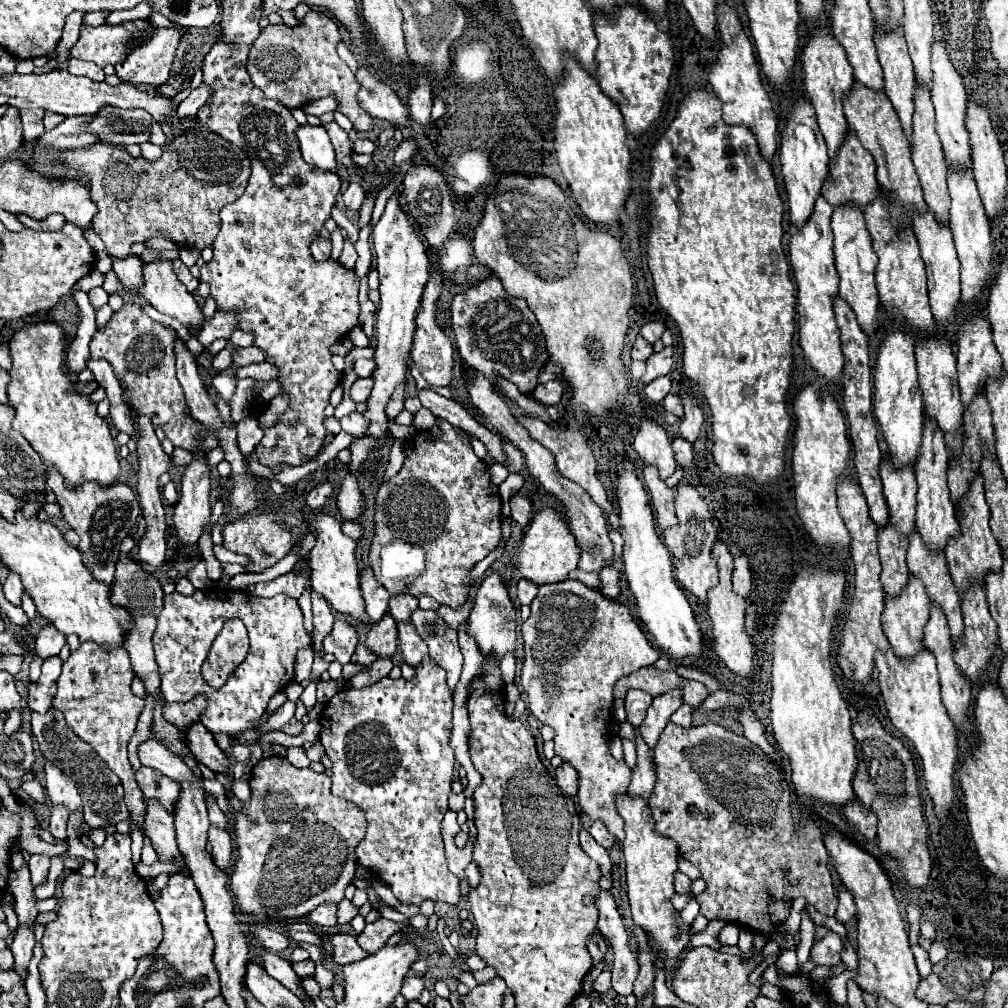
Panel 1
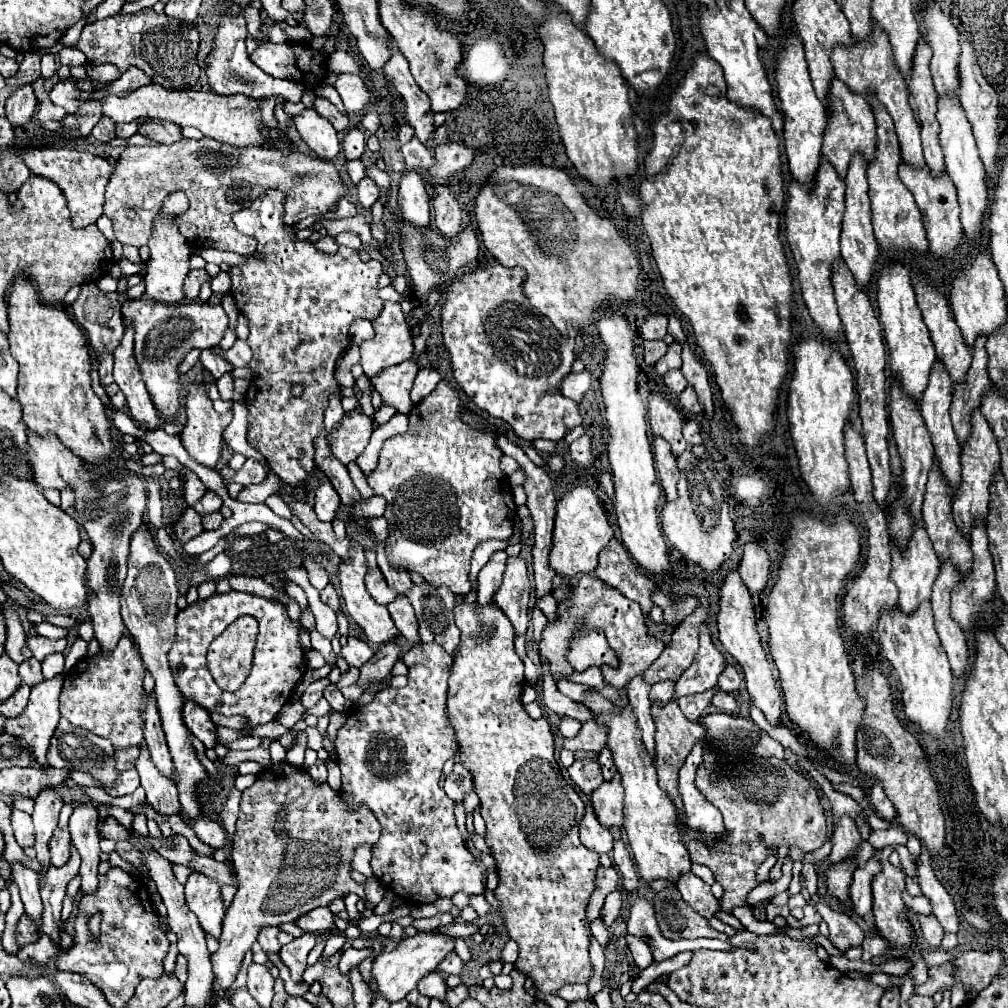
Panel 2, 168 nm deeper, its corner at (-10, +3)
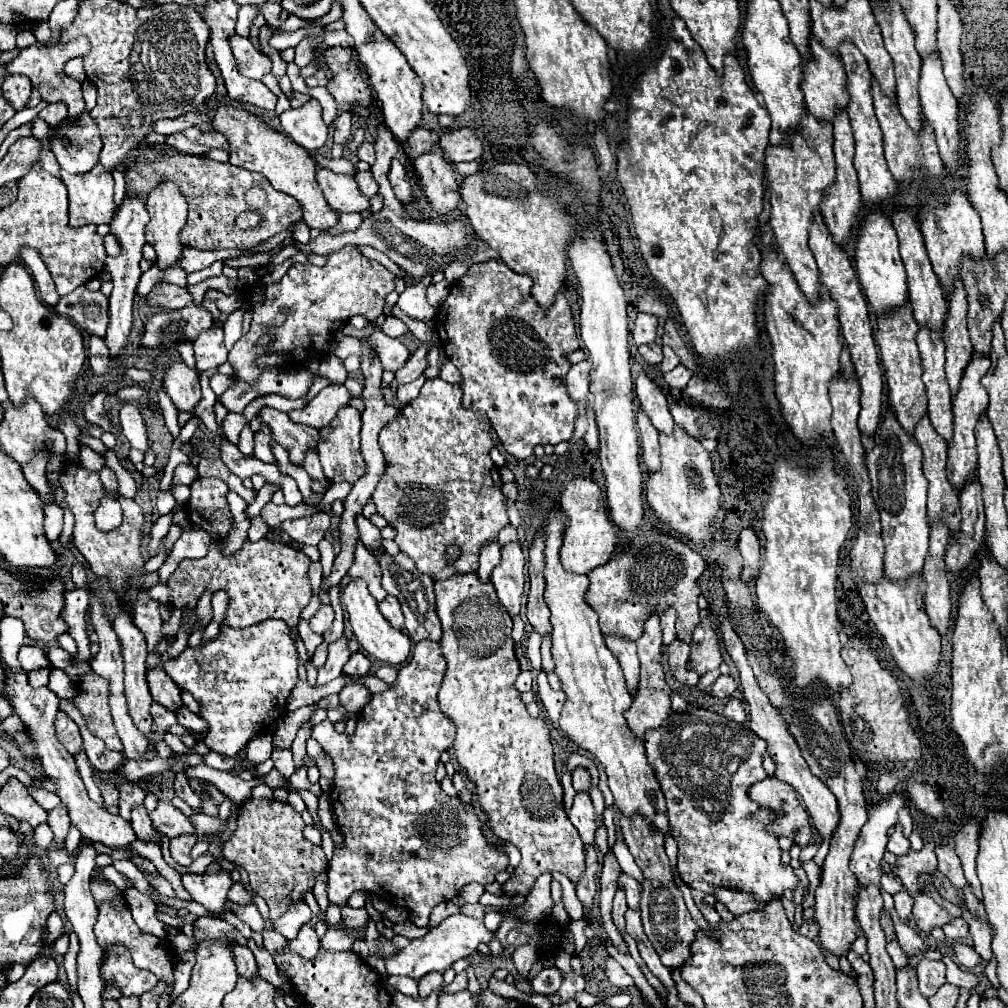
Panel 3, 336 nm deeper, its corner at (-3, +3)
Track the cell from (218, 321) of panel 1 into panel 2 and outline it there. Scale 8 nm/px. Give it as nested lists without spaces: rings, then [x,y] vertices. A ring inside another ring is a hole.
[[[136,298],[136,300],[126,300],[122,304],[122,318],[124,326],[132,326],[136,336],[134,336],[134,358],[140,366],[142,380],[146,384],[146,390],[150,394],[150,400],[156,408],[156,412],[166,420],[174,422],[178,418],[180,402],[182,402],[182,382],[180,380],[170,380],[170,378],[180,378],[178,364],[184,360],[188,350],[192,348],[212,348],[218,346],[229,319],[222,306],[208,306],[202,302],[184,302],[184,304],[158,304],[154,300],[146,298]]]

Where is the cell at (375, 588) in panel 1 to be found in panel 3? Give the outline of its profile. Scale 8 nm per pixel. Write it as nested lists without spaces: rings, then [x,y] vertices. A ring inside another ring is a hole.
[[[361,542],[357,544],[355,562],[353,562],[351,570],[349,570],[349,576],[351,576],[351,580],[357,580],[357,578],[365,580],[367,586],[369,586],[371,596],[373,596],[377,602],[381,602],[381,600],[387,596],[387,592],[385,592],[383,586],[381,586],[381,572],[379,572],[377,560],[371,556],[371,552],[367,552],[367,548],[365,548]]]

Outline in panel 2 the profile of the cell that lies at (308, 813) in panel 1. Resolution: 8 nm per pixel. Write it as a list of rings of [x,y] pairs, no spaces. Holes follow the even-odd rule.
[[[286,762],[262,770],[256,782],[242,792],[240,816],[232,836],[232,866],[238,880],[238,892],[226,910],[220,948],[210,956],[216,976],[216,996],[224,994],[224,990],[232,984],[246,950],[252,948],[262,928],[296,922],[310,910],[328,906],[336,898],[344,898],[348,892],[356,892],[360,898],[364,898],[364,888],[352,880],[352,858],[358,846],[374,846],[378,838],[380,824],[366,804],[348,806],[340,794],[328,786],[328,782],[318,784],[308,772],[298,772],[298,768]]]

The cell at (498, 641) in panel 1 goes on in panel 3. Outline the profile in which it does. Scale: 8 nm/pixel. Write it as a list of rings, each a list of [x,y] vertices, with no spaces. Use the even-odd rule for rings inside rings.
[[[509,542],[501,546],[501,564],[493,570],[491,582],[497,590],[497,596],[501,604],[507,608],[511,616],[519,614],[521,598],[523,598],[523,586],[525,586],[525,556],[519,546],[519,542]]]

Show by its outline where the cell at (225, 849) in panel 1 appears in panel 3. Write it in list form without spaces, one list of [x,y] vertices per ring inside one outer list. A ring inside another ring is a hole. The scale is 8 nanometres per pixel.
[[[159,802],[157,808],[149,814],[149,818],[153,822],[153,828],[157,832],[161,832],[161,834],[167,834],[169,838],[175,838],[175,836],[181,836],[181,834],[193,834],[195,832],[195,828],[189,822],[189,818],[183,816],[177,808],[173,808],[167,802]]]

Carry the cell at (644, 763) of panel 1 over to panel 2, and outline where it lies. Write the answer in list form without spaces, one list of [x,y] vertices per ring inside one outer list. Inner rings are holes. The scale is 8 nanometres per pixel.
[[[638,676],[636,680],[630,680],[630,684],[628,684],[628,700],[630,700],[630,706],[632,706],[632,714],[636,716],[636,722],[640,726],[642,742],[646,744],[646,752],[652,758],[656,758],[656,742],[654,742],[656,724],[654,724],[652,714],[650,714],[648,692],[650,692],[650,684],[646,684],[642,680],[642,676]]]

